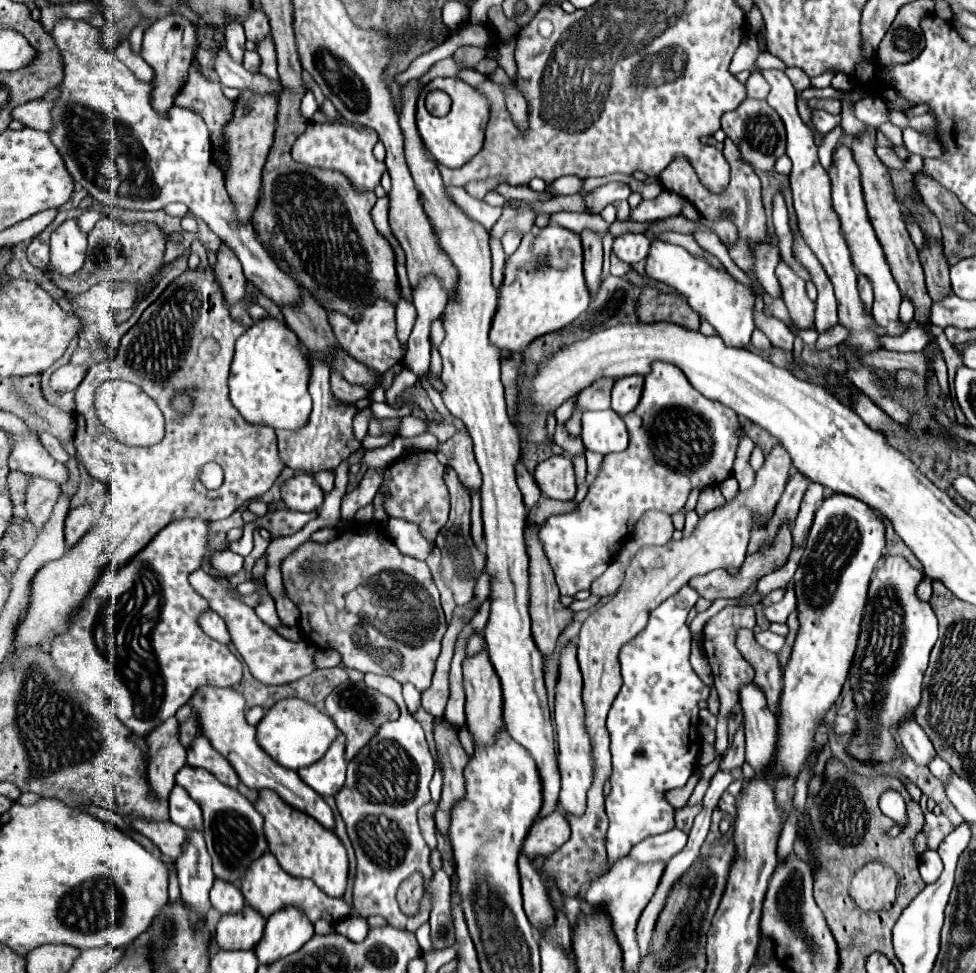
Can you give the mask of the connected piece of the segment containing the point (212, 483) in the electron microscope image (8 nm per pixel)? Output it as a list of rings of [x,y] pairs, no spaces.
[[[208,463],[208,465],[204,465],[200,479],[208,489],[216,489],[222,485],[222,469],[216,463]]]

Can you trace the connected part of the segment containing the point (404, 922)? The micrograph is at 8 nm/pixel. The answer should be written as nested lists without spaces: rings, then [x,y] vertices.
[[[368,673],[364,677],[366,685],[392,697],[398,705],[400,705],[400,717],[392,723],[384,723],[380,727],[380,731],[376,733],[376,737],[372,737],[372,741],[348,763],[348,777],[344,787],[336,793],[336,807],[346,823],[348,829],[348,837],[354,845],[356,851],[356,881],[354,881],[354,909],[358,915],[362,917],[372,917],[372,915],[382,915],[392,927],[396,929],[404,929],[404,931],[416,931],[422,923],[428,921],[428,917],[408,917],[398,909],[398,901],[396,901],[396,889],[398,885],[412,875],[414,871],[422,871],[422,869],[430,869],[428,865],[428,857],[430,857],[430,849],[420,833],[418,827],[418,809],[426,803],[430,803],[430,781],[434,775],[434,757],[428,751],[428,743],[424,737],[424,729],[422,725],[416,721],[416,717],[408,711],[404,699],[402,699],[402,689],[400,683],[396,683],[396,679],[392,679],[390,675],[376,675],[376,673]]]

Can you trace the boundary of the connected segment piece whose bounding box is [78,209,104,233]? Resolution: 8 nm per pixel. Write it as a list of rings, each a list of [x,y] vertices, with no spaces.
[[[88,209],[88,211],[84,211],[84,213],[78,217],[78,225],[80,225],[80,227],[84,227],[84,231],[88,233],[88,231],[94,227],[94,223],[96,223],[98,219],[102,219],[102,217],[104,217],[104,213],[102,213],[102,211]]]

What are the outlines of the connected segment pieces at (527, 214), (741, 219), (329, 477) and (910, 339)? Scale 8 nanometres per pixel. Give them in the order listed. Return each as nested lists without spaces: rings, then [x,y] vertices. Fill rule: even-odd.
[[[506,203],[502,217],[498,219],[498,223],[490,231],[490,237],[492,239],[502,239],[504,233],[510,231],[510,229],[516,229],[520,233],[528,233],[532,225],[534,225],[534,213],[528,207],[514,209],[512,205]]]
[[[726,137],[726,141],[724,141],[724,157],[726,157],[726,161],[730,163],[732,173],[730,173],[730,183],[728,183],[728,187],[726,187],[722,193],[712,193],[712,191],[708,191],[708,189],[700,183],[698,175],[692,171],[692,165],[684,159],[684,155],[676,155],[676,157],[672,159],[672,163],[660,173],[658,179],[660,179],[660,183],[664,185],[664,189],[668,189],[668,191],[672,191],[672,193],[676,193],[676,195],[680,195],[680,197],[684,197],[684,199],[688,199],[688,201],[698,209],[698,213],[700,213],[704,219],[708,219],[708,221],[728,219],[728,221],[732,221],[732,223],[736,225],[736,229],[738,229],[738,239],[728,247],[728,253],[730,253],[732,261],[734,261],[744,273],[748,273],[748,277],[756,283],[756,293],[758,293],[760,297],[764,297],[764,287],[762,287],[762,285],[758,283],[758,279],[754,277],[756,255],[754,255],[754,249],[752,249],[754,243],[766,243],[766,231],[768,231],[768,229],[766,229],[766,213],[764,213],[762,199],[760,199],[760,179],[758,179],[758,175],[754,173],[752,165],[744,163],[744,159],[742,159],[738,147],[736,147],[736,145],[732,143],[732,139],[728,139],[728,137]]]
[[[320,471],[314,475],[314,479],[322,487],[324,493],[330,493],[334,489],[334,473],[330,473],[330,471]]]
[[[910,325],[910,329],[904,333],[904,335],[898,335],[898,337],[880,337],[880,345],[884,349],[890,349],[890,351],[922,351],[928,343],[928,335],[924,333],[924,329],[916,327],[916,325]]]

